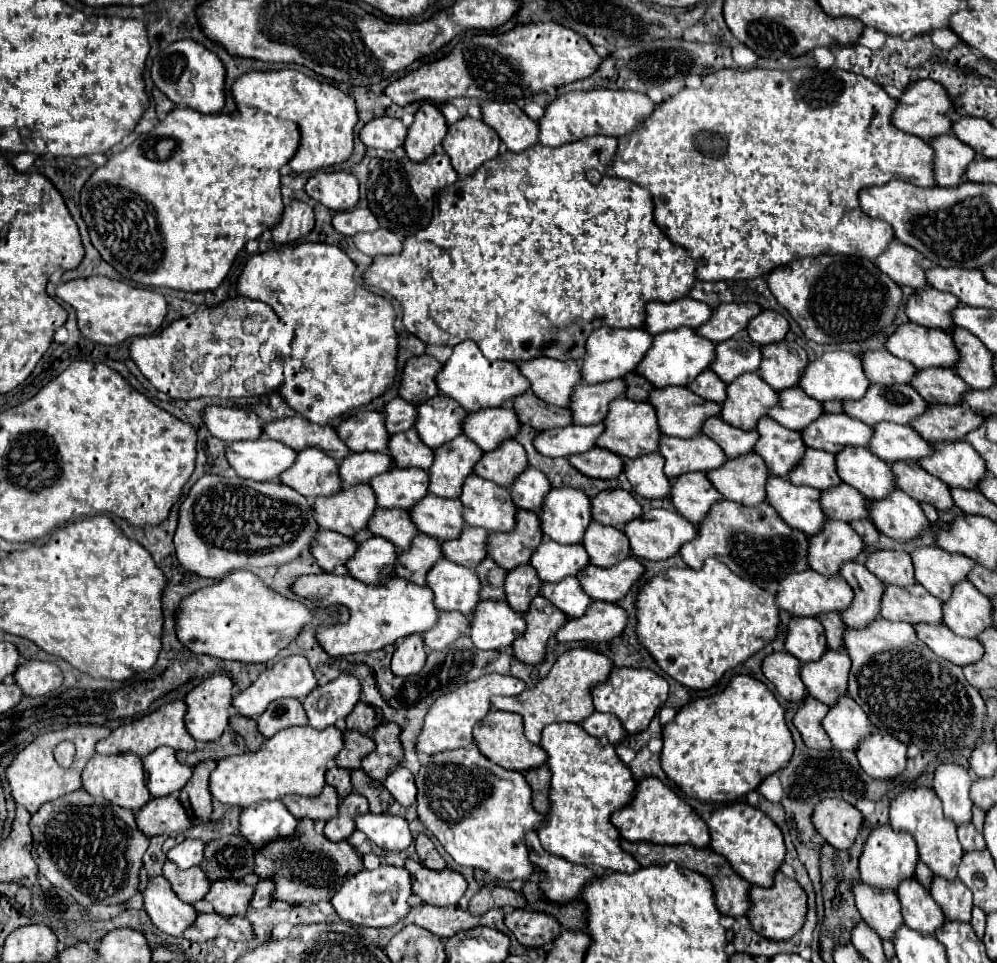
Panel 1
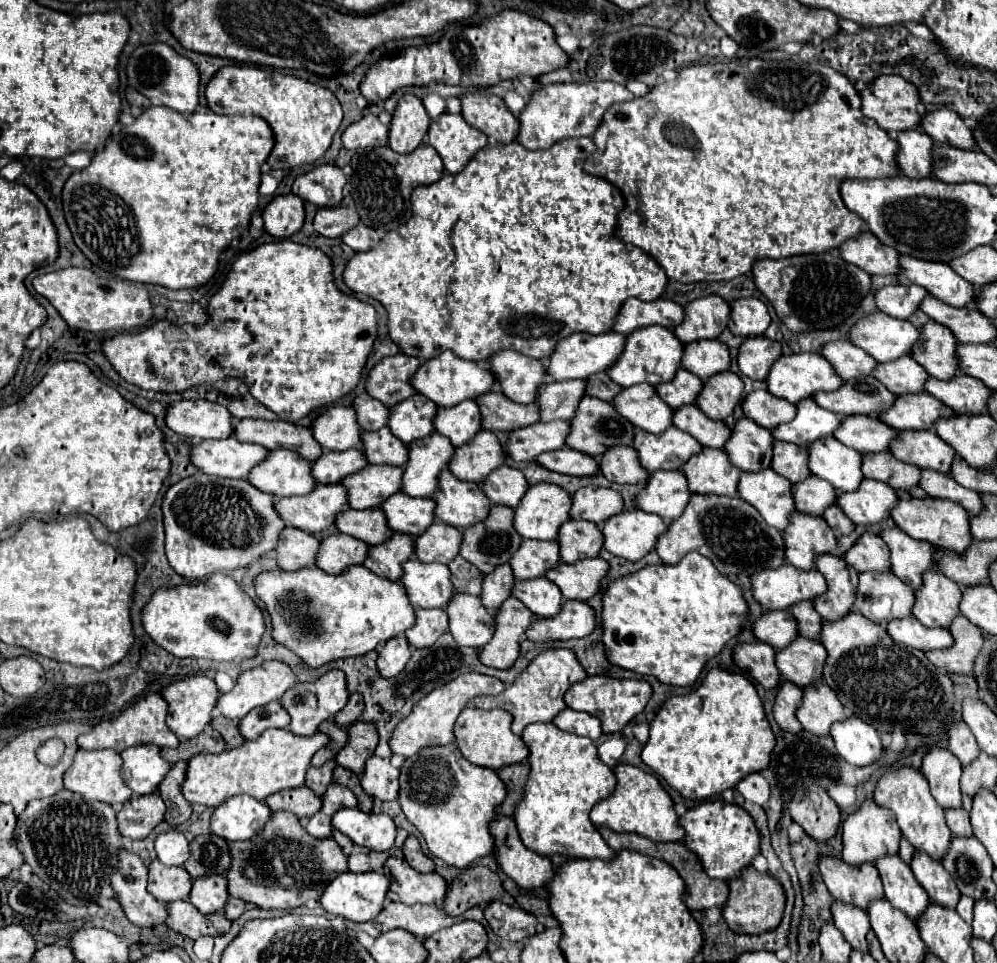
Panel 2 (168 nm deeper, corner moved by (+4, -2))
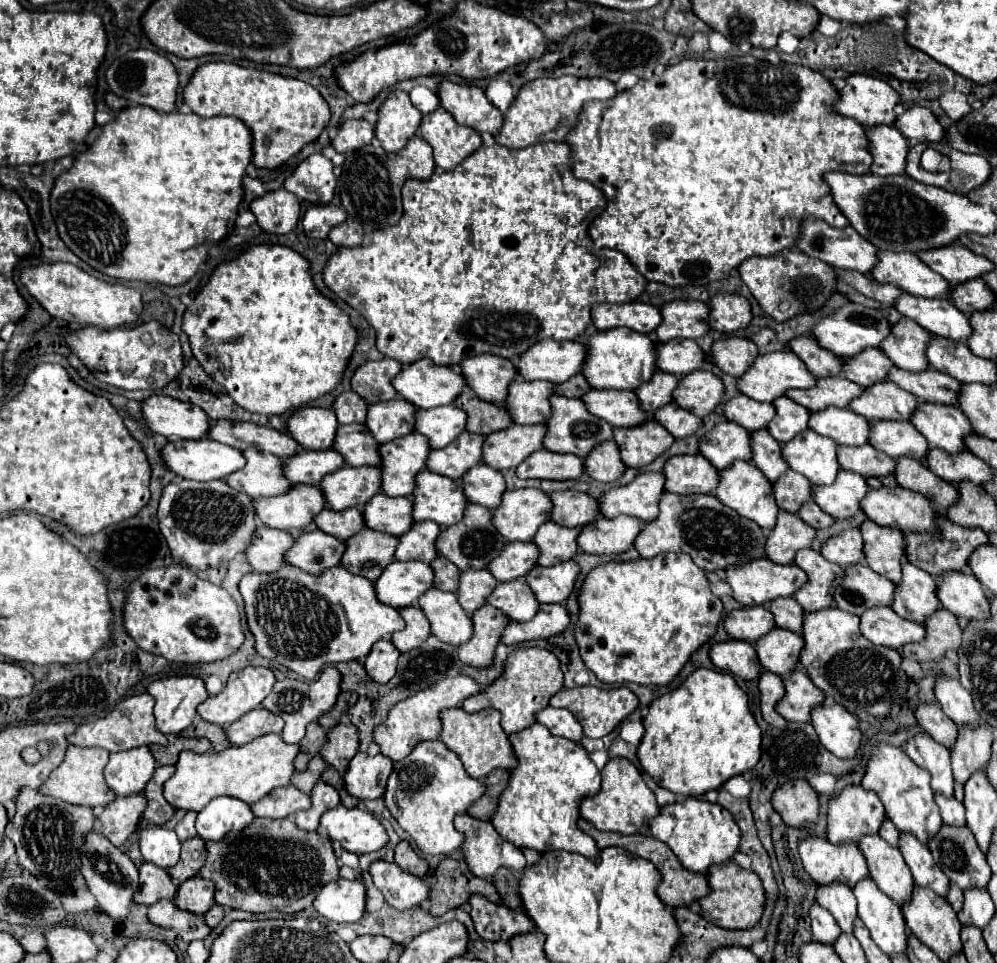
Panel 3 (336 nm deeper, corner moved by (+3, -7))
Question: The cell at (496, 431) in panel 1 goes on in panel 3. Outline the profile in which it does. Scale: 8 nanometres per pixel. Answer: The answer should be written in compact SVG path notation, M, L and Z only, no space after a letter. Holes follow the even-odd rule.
M454 404L430 408L430 410L416 410L416 430L428 438L432 448L448 446L458 434L464 432L466 426L466 412L456 408Z

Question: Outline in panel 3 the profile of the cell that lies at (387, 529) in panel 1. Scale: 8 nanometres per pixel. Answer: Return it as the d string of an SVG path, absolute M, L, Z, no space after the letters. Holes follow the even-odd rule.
M352 508L352 510L340 510L340 512L334 512L334 510L324 510L316 516L316 528L326 532L326 534L332 534L340 540L348 540L350 536L354 536L356 532L360 532L364 528L364 518L360 514L358 508Z

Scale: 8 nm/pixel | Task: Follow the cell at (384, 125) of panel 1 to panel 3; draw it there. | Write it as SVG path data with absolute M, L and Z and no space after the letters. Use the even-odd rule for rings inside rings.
M344 120L340 124L338 136L332 138L332 146L336 152L344 154L346 150L358 150L360 146L366 146L374 138L374 126L366 120Z

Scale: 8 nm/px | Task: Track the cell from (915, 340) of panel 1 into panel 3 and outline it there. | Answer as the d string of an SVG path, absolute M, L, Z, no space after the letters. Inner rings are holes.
M846 304L838 310L834 310L830 316L826 318L820 318L814 328L812 328L812 336L816 338L816 342L834 352L836 356L854 356L858 354L860 350L872 346L872 348L878 348L880 342L890 334L890 322L884 318L884 314L880 310L872 310L872 308L866 308L866 306L860 306L860 304Z

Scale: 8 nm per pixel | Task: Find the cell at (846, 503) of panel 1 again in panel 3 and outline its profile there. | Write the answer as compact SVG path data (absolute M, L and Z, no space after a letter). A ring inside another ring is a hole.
M788 470L788 474L778 478L778 482L772 482L772 492L778 508L794 514L812 496L808 480L802 474L796 474L794 470Z

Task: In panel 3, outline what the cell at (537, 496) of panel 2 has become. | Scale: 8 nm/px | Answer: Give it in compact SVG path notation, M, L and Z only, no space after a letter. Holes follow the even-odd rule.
M538 488L506 490L500 506L492 510L492 526L510 542L530 542L536 530L550 520L550 510L548 494Z

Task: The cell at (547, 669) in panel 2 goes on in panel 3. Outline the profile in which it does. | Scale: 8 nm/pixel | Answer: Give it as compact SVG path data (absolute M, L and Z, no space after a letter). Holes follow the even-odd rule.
M518 648L508 656L500 678L496 678L480 694L466 698L462 704L462 710L478 712L482 708L496 708L502 714L500 724L502 724L504 732L512 734L512 732L520 732L520 730L528 728L530 724L534 724L536 722L534 712L546 708L550 696L556 694L562 686L564 686L564 676L560 670L560 662L550 650Z

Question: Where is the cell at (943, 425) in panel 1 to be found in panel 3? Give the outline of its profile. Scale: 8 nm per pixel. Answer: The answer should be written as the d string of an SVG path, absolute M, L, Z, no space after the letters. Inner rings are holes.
M888 380L864 388L864 394L848 404L852 412L864 416L866 420L910 420L916 406L918 398Z

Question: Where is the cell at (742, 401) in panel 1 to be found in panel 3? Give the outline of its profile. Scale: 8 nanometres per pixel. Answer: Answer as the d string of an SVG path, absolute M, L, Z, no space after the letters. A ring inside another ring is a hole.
M694 370L692 374L684 374L684 378L680 378L680 386L676 386L672 398L684 410L704 418L720 404L722 394L724 386L718 376L710 370Z

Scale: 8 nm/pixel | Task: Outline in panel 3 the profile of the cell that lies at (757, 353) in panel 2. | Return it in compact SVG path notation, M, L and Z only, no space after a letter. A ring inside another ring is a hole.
M730 336L730 338L722 338L714 342L708 354L714 366L718 366L724 374L738 378L758 356L758 348L748 338Z

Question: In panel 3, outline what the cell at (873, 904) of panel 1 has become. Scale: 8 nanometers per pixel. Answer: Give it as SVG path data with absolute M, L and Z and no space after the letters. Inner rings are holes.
M808 836L798 844L798 854L816 884L842 880L854 886L868 876L868 866L856 844L832 844L826 838Z

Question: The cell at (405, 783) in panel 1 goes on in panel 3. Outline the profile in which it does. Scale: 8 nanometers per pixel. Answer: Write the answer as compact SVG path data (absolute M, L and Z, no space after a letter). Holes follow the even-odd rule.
M358 752L348 764L348 770L344 772L344 784L354 798L376 800L376 798L382 798L390 772L392 772L390 758L382 754L370 756L370 754Z

